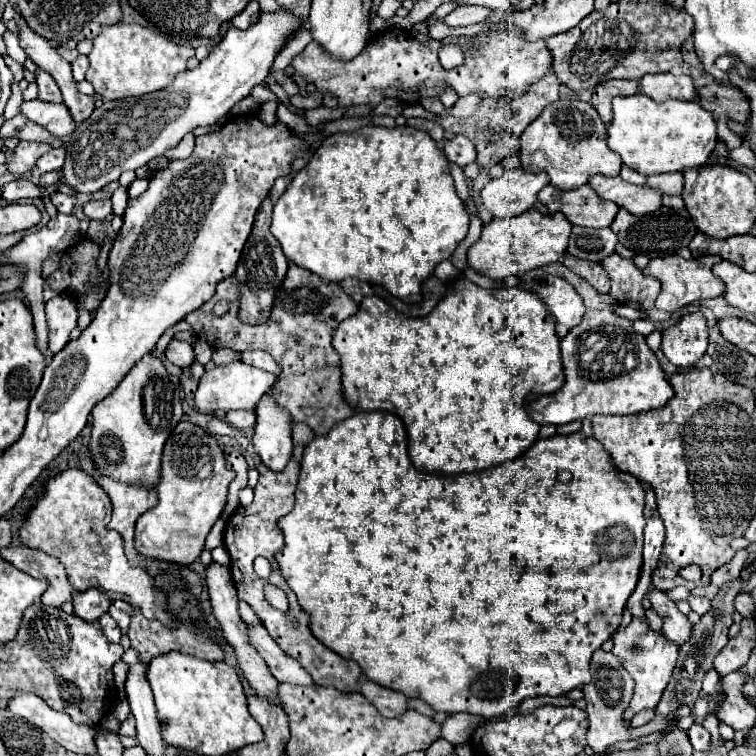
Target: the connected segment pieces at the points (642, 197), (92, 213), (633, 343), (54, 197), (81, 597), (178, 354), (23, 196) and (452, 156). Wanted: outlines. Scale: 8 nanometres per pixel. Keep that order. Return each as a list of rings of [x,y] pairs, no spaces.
[[[594,175],[590,179],[590,185],[600,197],[610,199],[618,207],[624,207],[626,211],[636,215],[654,213],[662,205],[662,193],[658,193],[656,189],[650,189],[648,185],[626,183],[622,181],[622,177]]]
[[[110,199],[88,201],[88,203],[82,205],[82,211],[90,219],[104,219],[108,213],[112,213],[112,203],[110,203]]]
[[[588,309],[582,323],[576,325],[574,329],[570,329],[570,333],[560,341],[560,351],[562,351],[566,383],[550,395],[534,397],[528,407],[530,417],[540,425],[548,425],[548,423],[564,425],[564,423],[570,423],[576,419],[598,415],[598,413],[604,413],[604,415],[644,413],[650,409],[664,407],[674,397],[674,389],[672,389],[670,381],[666,379],[654,351],[646,345],[644,335],[640,335],[632,329],[632,321],[618,317],[610,309],[604,309],[604,311]]]
[[[56,191],[56,193],[50,195],[50,201],[58,209],[58,213],[72,213],[74,203],[76,203],[76,197],[74,195],[64,195],[64,193],[58,193]]]
[[[98,589],[74,591],[72,603],[74,603],[74,615],[84,621],[98,621],[110,607],[108,595]]]
[[[172,339],[170,345],[166,347],[166,357],[178,367],[190,367],[194,363],[194,349],[186,341]]]
[[[14,179],[2,187],[2,197],[10,203],[26,201],[26,199],[38,199],[38,197],[42,197],[42,189],[36,187],[28,179]]]
[[[456,135],[454,139],[444,141],[444,147],[442,149],[444,149],[448,161],[452,161],[452,163],[456,163],[460,167],[476,161],[476,147],[464,135]]]

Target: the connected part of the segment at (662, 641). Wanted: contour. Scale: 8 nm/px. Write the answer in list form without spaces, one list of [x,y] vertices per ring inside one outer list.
[[[632,619],[630,625],[626,629],[620,629],[614,633],[614,649],[612,653],[620,659],[622,667],[628,669],[628,673],[632,675],[636,689],[634,689],[634,697],[624,713],[626,721],[630,721],[638,711],[642,709],[656,709],[668,681],[670,675],[676,667],[676,659],[678,659],[678,645],[674,645],[670,639],[666,639],[662,633],[656,633],[648,627],[646,619]]]

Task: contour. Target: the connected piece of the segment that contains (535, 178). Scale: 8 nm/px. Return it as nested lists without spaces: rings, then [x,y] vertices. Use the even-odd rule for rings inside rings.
[[[504,169],[502,177],[490,179],[484,189],[480,191],[484,207],[494,215],[494,217],[514,217],[518,213],[524,213],[528,209],[538,207],[538,191],[550,183],[550,177],[546,173],[530,173],[526,169]]]

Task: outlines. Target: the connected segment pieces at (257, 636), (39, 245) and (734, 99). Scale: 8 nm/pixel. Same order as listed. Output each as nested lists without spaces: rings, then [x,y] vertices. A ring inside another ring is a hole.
[[[246,625],[248,627],[248,641],[254,645],[254,649],[260,653],[260,657],[266,661],[268,669],[280,683],[294,683],[294,685],[312,685],[312,677],[306,673],[306,669],[296,661],[290,659],[276,641],[268,635],[264,625]]]
[[[56,215],[54,219],[48,221],[46,227],[42,227],[42,229],[36,231],[36,233],[26,235],[16,247],[12,247],[12,249],[4,255],[4,263],[2,263],[2,265],[18,265],[18,267],[26,269],[26,277],[24,277],[24,283],[22,283],[22,291],[24,291],[24,295],[28,297],[34,329],[36,329],[36,337],[38,337],[38,347],[40,347],[40,351],[46,355],[48,361],[52,359],[52,353],[50,353],[50,349],[48,349],[48,325],[46,325],[44,301],[42,301],[42,287],[44,287],[44,281],[42,281],[42,277],[40,277],[40,269],[42,269],[42,261],[44,261],[50,253],[54,253],[54,251],[64,251],[64,249],[68,247],[68,243],[70,243],[76,235],[80,235],[78,225],[80,225],[80,221],[78,221],[74,215]]]
[[[708,83],[698,87],[698,103],[714,113],[718,138],[722,139],[728,148],[734,149],[741,145],[742,139],[728,127],[728,120],[746,121],[750,115],[750,103],[738,87]]]

